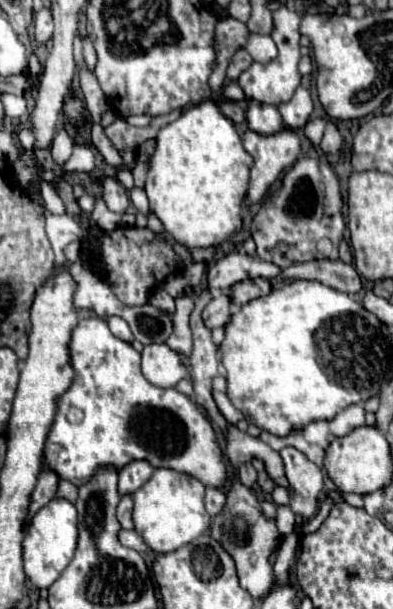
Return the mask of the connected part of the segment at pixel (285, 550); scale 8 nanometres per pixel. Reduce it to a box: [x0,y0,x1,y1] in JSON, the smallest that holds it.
[274,532,298,584]

